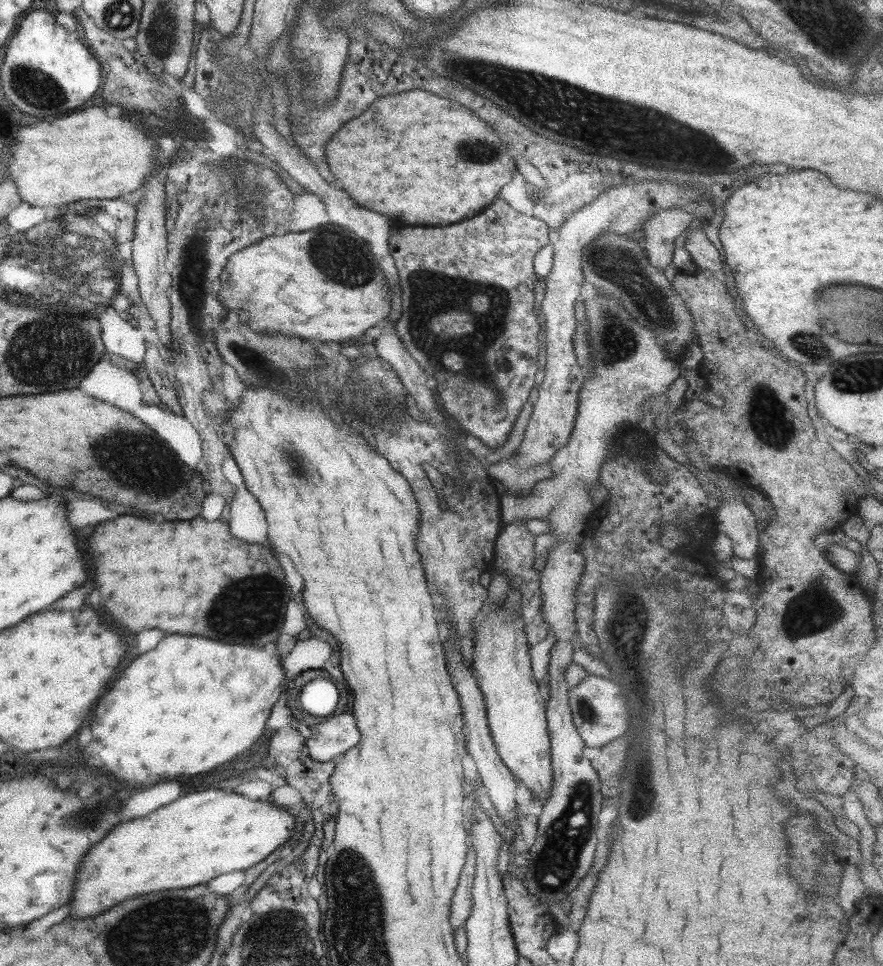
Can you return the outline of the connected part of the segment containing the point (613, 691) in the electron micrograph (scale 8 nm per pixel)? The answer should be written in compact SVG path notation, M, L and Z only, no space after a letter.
M587 675L575 687L568 689L569 708L573 724L581 740L591 748L624 736L629 728L629 713L621 687L609 679Z

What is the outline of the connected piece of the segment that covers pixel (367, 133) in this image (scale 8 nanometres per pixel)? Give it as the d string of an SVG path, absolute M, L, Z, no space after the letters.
M413 89L379 98L361 116L349 120L326 144L325 158L331 174L359 206L407 226L453 224L481 212L516 172L513 153L487 126L461 104Z

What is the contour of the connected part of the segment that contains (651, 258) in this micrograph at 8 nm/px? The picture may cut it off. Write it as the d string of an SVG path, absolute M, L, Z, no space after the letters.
M671 208L651 213L642 226L644 231L641 242L646 259L657 270L672 264L673 240L691 226L693 216L685 208Z

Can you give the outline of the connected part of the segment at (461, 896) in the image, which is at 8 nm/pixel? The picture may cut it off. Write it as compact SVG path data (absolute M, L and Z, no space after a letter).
M467 840L468 853L459 874L455 894L451 898L451 908L449 914L449 924L452 932L455 932L459 926L464 926L472 906L472 881L474 878L474 852L470 846L470 840Z

